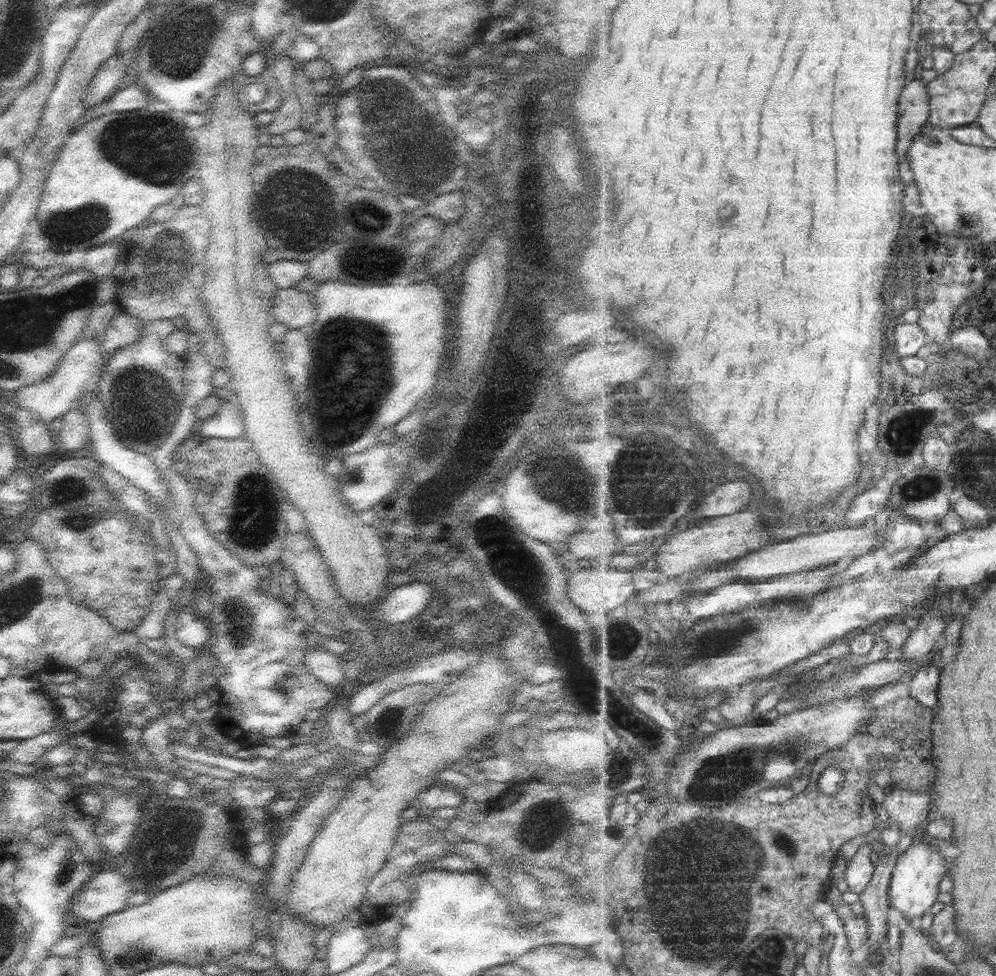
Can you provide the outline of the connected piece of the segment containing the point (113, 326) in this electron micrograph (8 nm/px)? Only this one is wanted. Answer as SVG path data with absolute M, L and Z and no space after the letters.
M120 311L112 318L110 326L103 337L102 358L98 371L107 369L109 358L119 348L134 344L142 332L144 332L144 323L139 318L131 317L126 311Z

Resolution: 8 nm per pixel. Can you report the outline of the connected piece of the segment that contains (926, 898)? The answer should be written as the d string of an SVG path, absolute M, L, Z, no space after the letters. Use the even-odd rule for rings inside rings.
M924 841L915 843L901 855L894 872L892 885L890 886L890 898L893 909L898 909L902 912L908 922L912 921L917 923L923 914L926 914L926 912L938 902L938 896L940 896L941 892L940 887L942 887L944 878L948 877L948 872L950 872L948 860L947 862L946 860L947 858L942 853L935 851L932 845L927 844Z

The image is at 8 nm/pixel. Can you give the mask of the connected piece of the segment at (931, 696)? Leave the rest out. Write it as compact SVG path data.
M931 663L920 668L910 681L911 696L924 706L938 709L943 669Z

